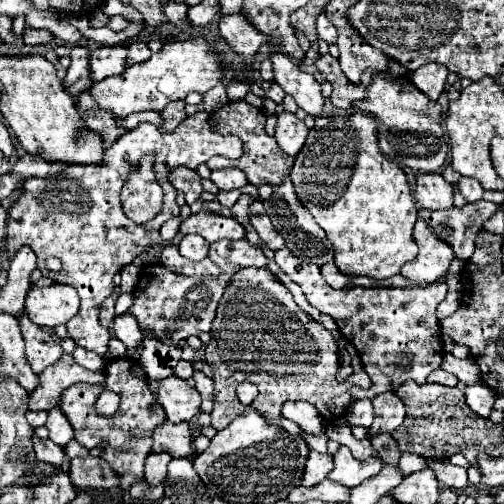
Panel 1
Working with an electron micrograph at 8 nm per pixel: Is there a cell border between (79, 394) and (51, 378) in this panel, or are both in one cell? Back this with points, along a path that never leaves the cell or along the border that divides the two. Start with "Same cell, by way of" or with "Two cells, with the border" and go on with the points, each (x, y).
Two cells, with the border (59, 406), (59, 400), (62, 398), (64, 391), (78, 383), (98, 385), (98, 387), (104, 388), (104, 369)

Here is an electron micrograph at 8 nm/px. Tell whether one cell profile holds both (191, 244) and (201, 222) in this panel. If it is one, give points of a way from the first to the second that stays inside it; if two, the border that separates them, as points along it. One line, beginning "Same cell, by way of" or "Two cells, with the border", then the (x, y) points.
Two cells, with the border (178, 246), (180, 244), (180, 241), (186, 235), (189, 234), (201, 235), (204, 239), (206, 239), (208, 243), (211, 244)

